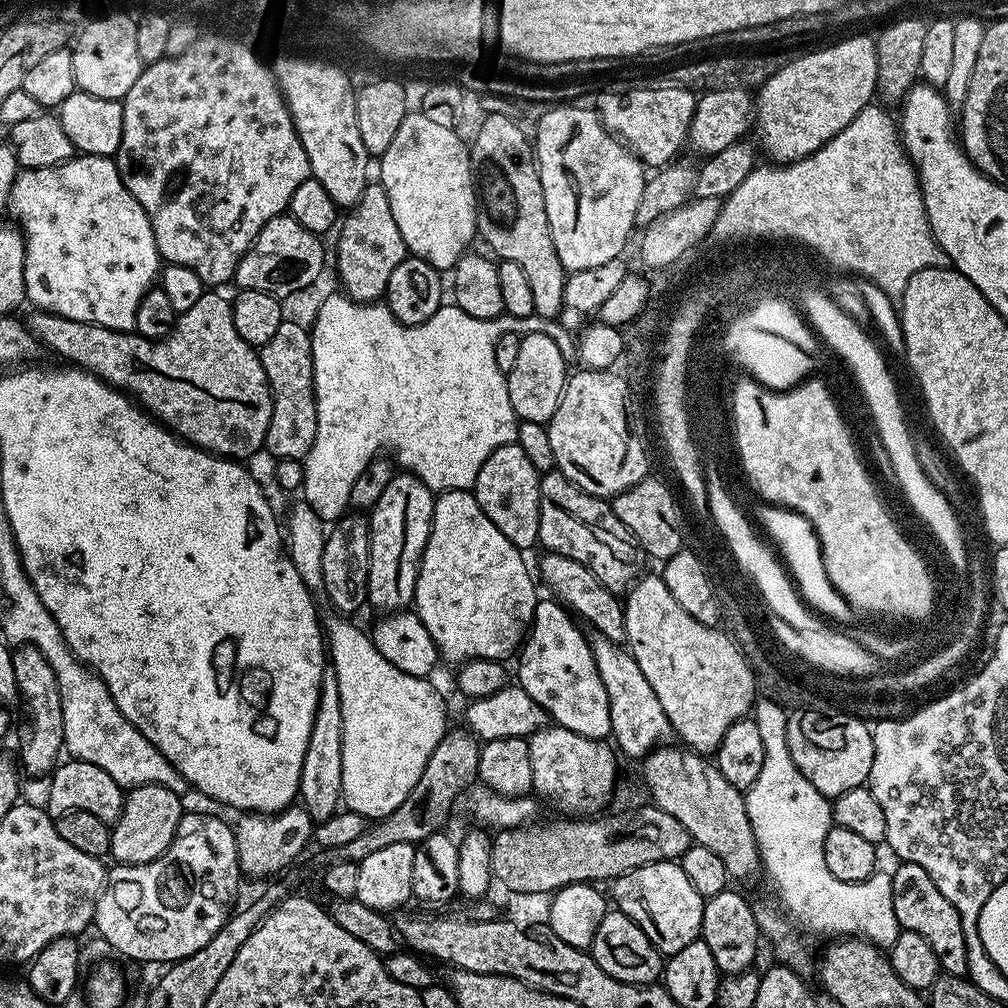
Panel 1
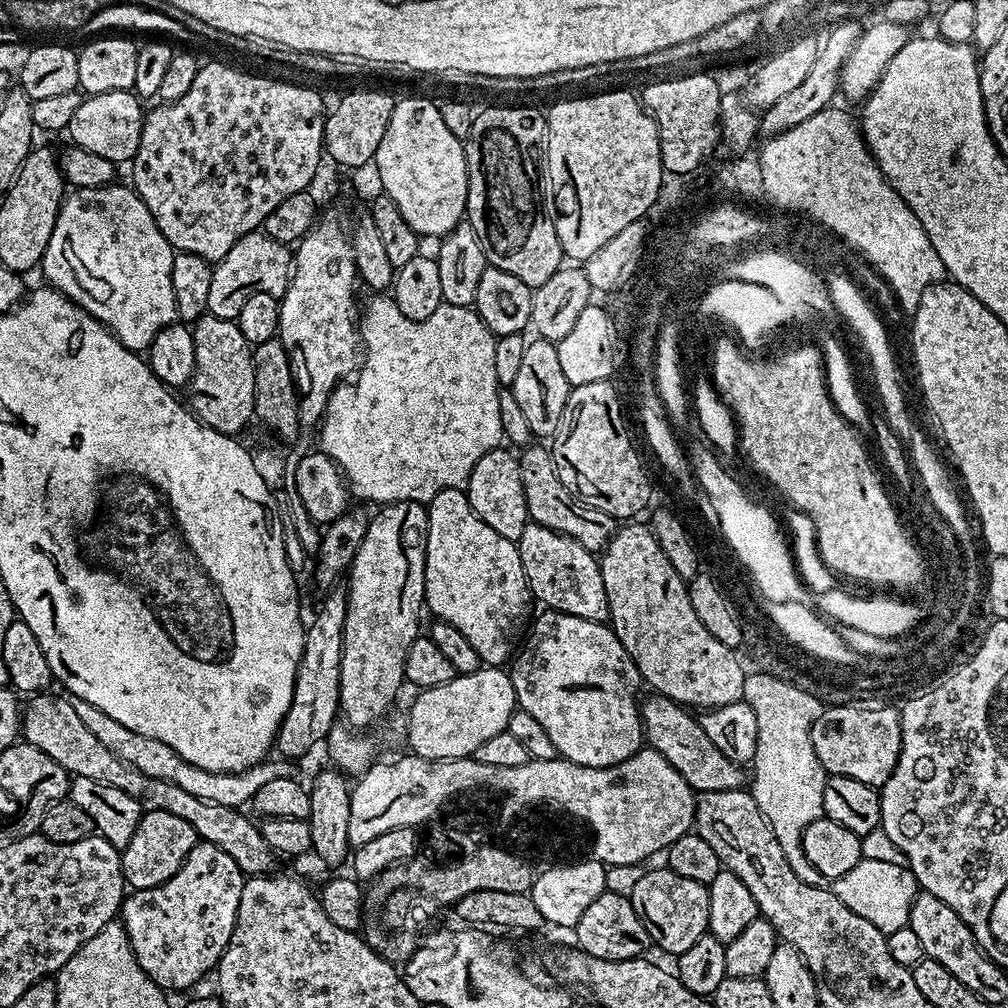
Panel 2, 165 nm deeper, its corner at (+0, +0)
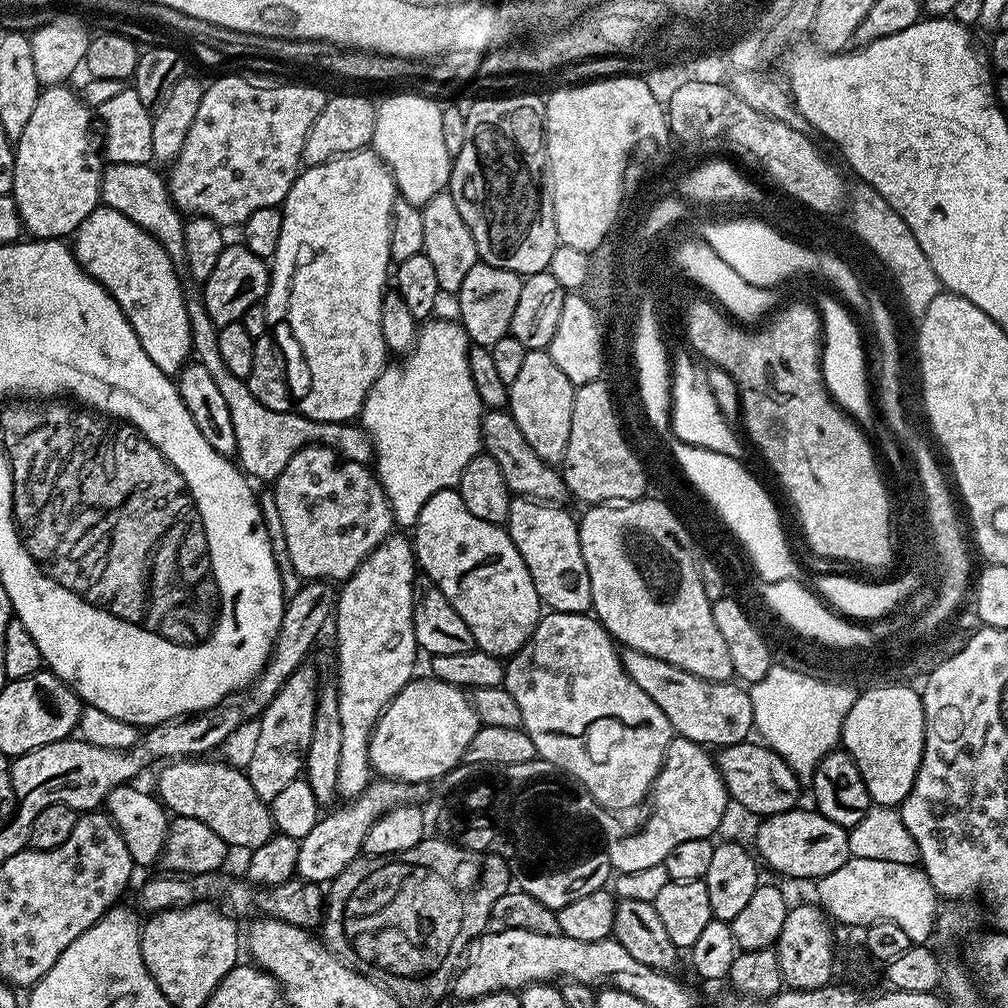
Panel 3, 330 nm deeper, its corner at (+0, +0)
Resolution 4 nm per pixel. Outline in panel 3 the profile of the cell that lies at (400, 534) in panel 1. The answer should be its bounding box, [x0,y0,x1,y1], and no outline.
[334,534,418,802]

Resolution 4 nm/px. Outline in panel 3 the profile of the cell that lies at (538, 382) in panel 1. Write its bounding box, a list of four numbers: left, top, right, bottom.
[508,350,576,465]

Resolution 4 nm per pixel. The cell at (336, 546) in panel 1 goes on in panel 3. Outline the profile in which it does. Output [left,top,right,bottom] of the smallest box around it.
[246,663,316,802]

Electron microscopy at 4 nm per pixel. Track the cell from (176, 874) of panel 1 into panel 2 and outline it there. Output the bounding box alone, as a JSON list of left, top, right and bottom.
[119,842,245,990]

